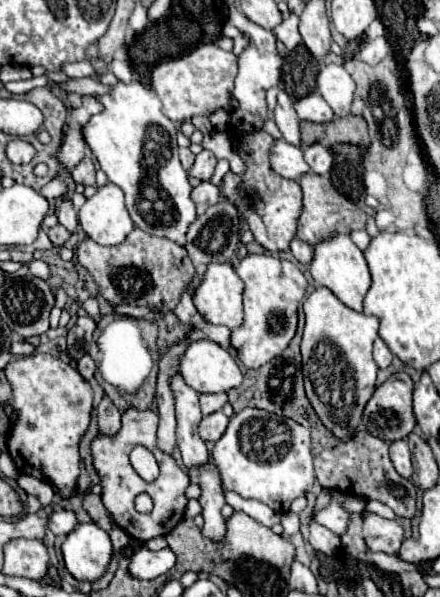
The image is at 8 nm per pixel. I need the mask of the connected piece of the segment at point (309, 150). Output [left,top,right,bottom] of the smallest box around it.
[303,142,333,174]

